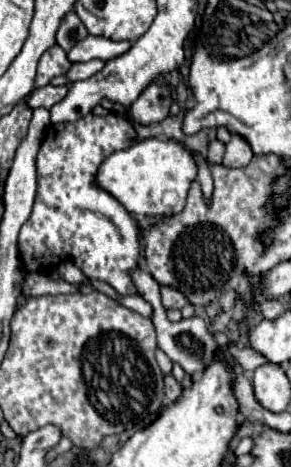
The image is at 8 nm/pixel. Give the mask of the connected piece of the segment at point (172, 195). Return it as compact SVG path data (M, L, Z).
M149 137L109 155L97 173L97 185L111 193L133 215L177 215L183 211L191 183L197 179L197 159L175 139Z

